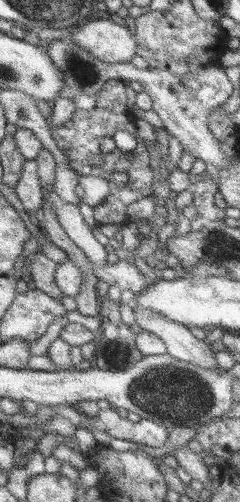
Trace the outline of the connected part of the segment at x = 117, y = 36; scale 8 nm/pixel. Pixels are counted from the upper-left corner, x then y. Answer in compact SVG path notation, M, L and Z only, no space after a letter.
M111 19L88 22L72 33L72 39L106 63L130 63L139 50L137 34Z

